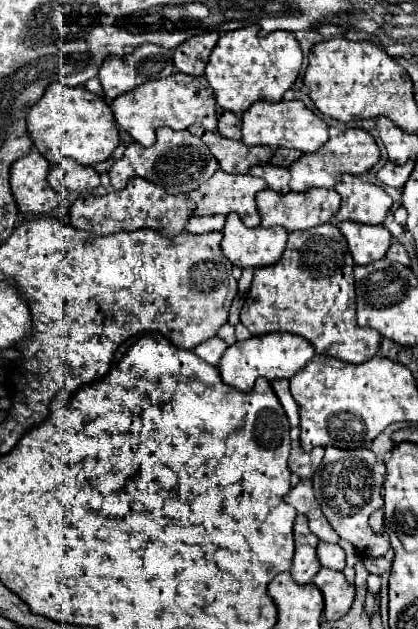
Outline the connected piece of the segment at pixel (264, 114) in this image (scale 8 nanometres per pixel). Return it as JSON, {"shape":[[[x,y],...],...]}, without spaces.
{"shape":[[[281,100],[279,104],[251,104],[251,108],[243,114],[243,138],[247,146],[285,146],[295,148],[301,152],[315,152],[319,150],[327,140],[327,124],[323,118],[319,118],[315,112],[311,112],[303,102],[299,100]]]}

